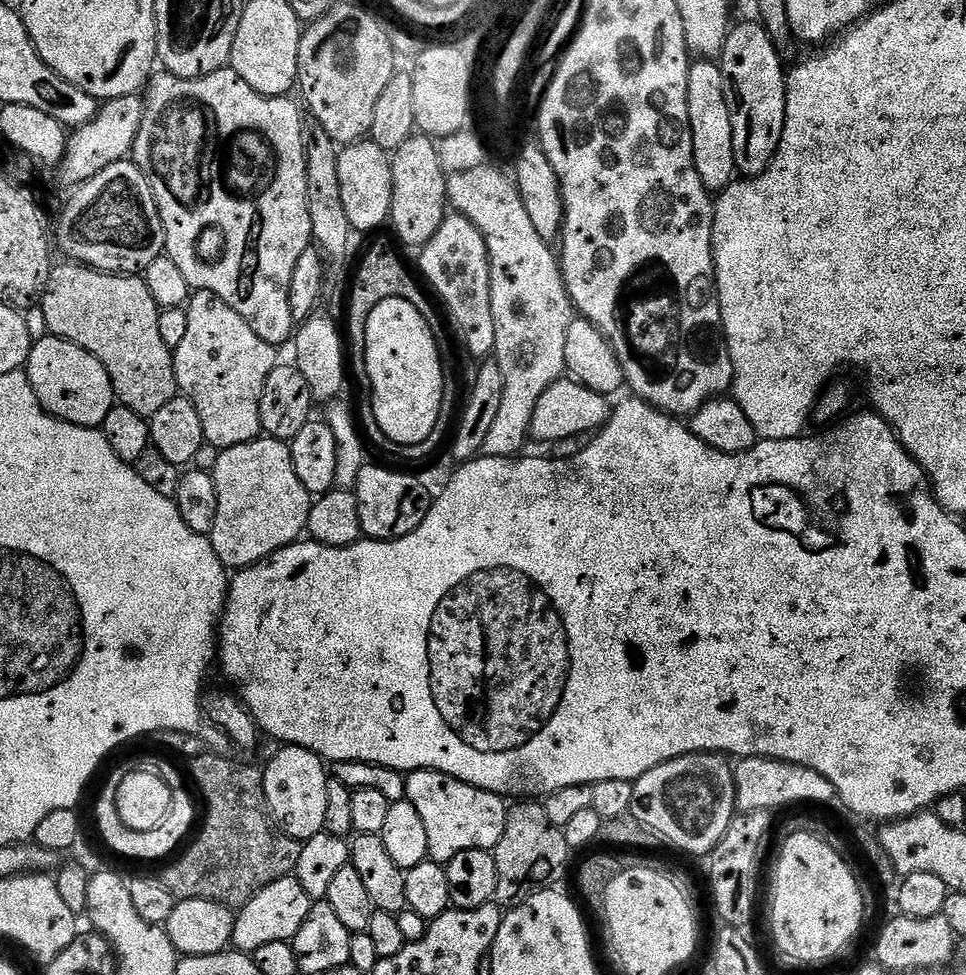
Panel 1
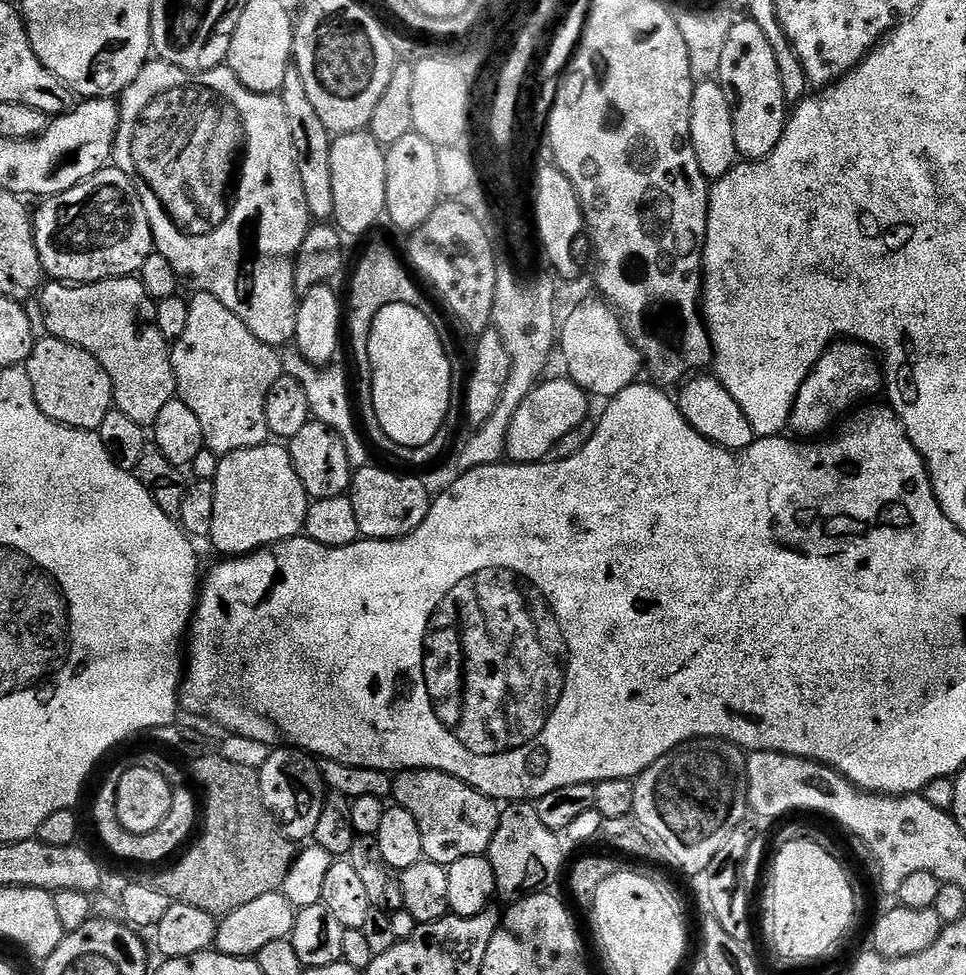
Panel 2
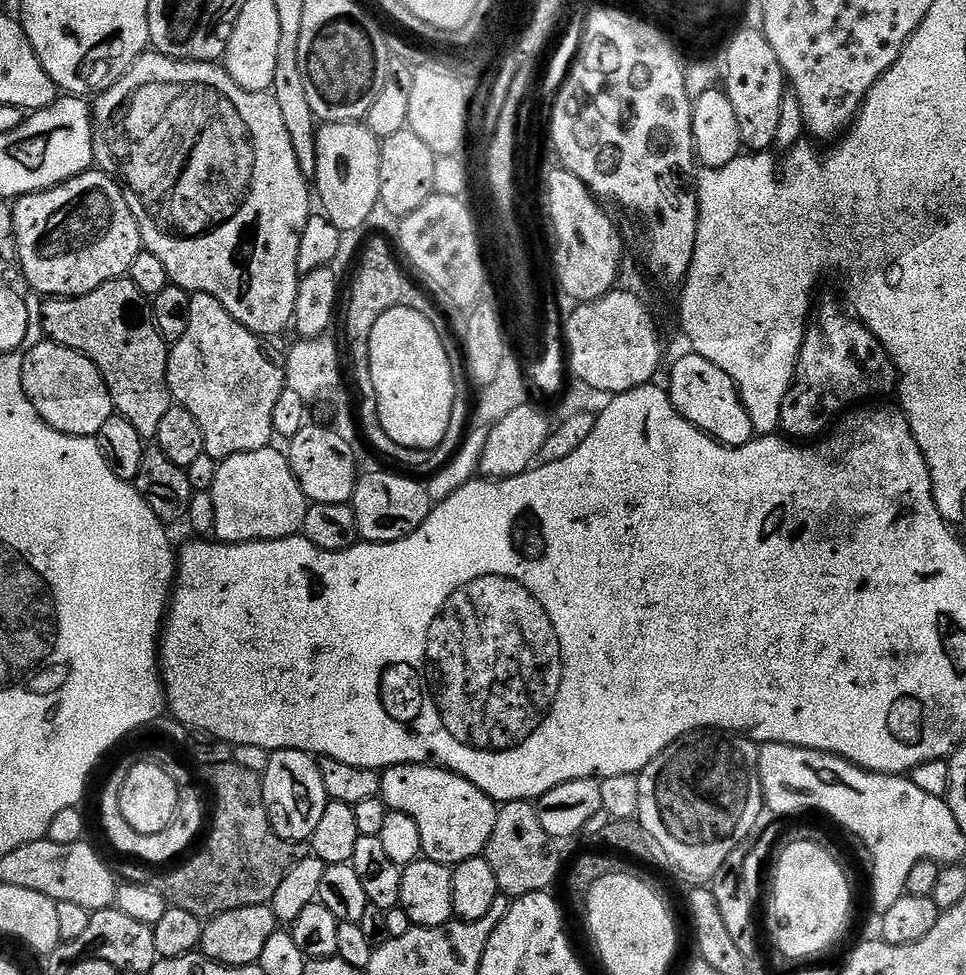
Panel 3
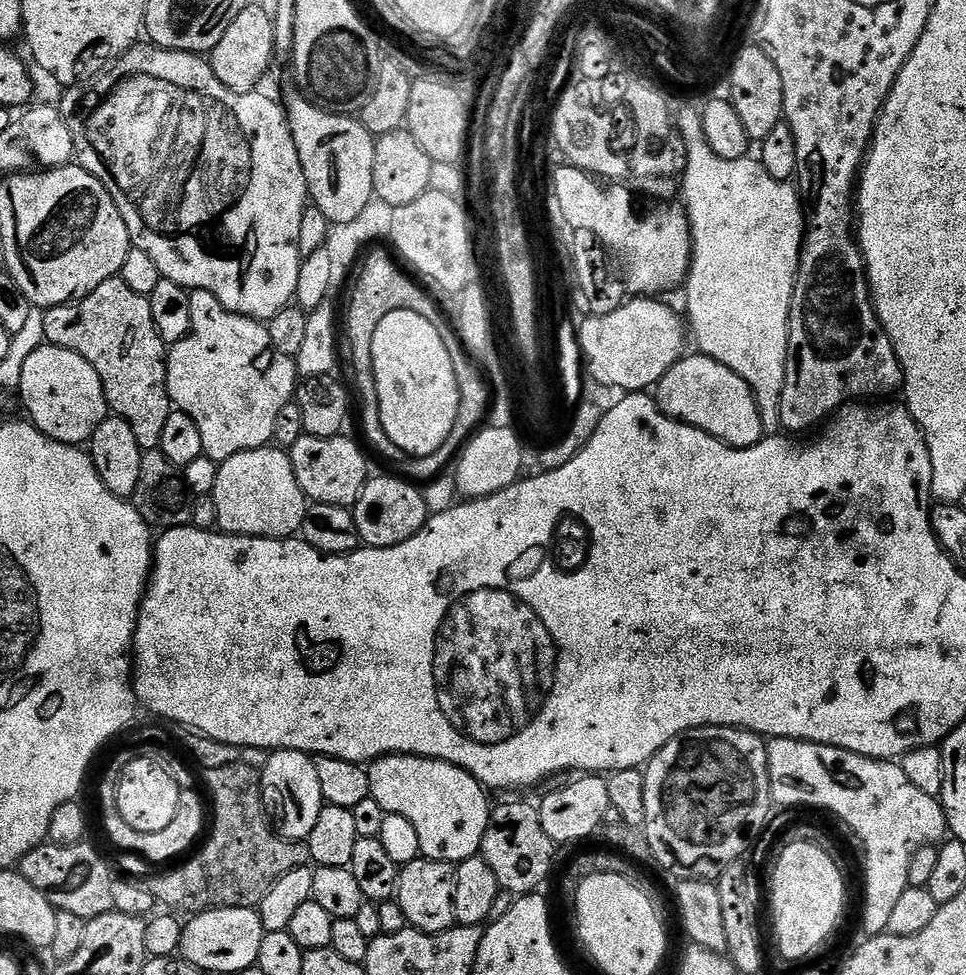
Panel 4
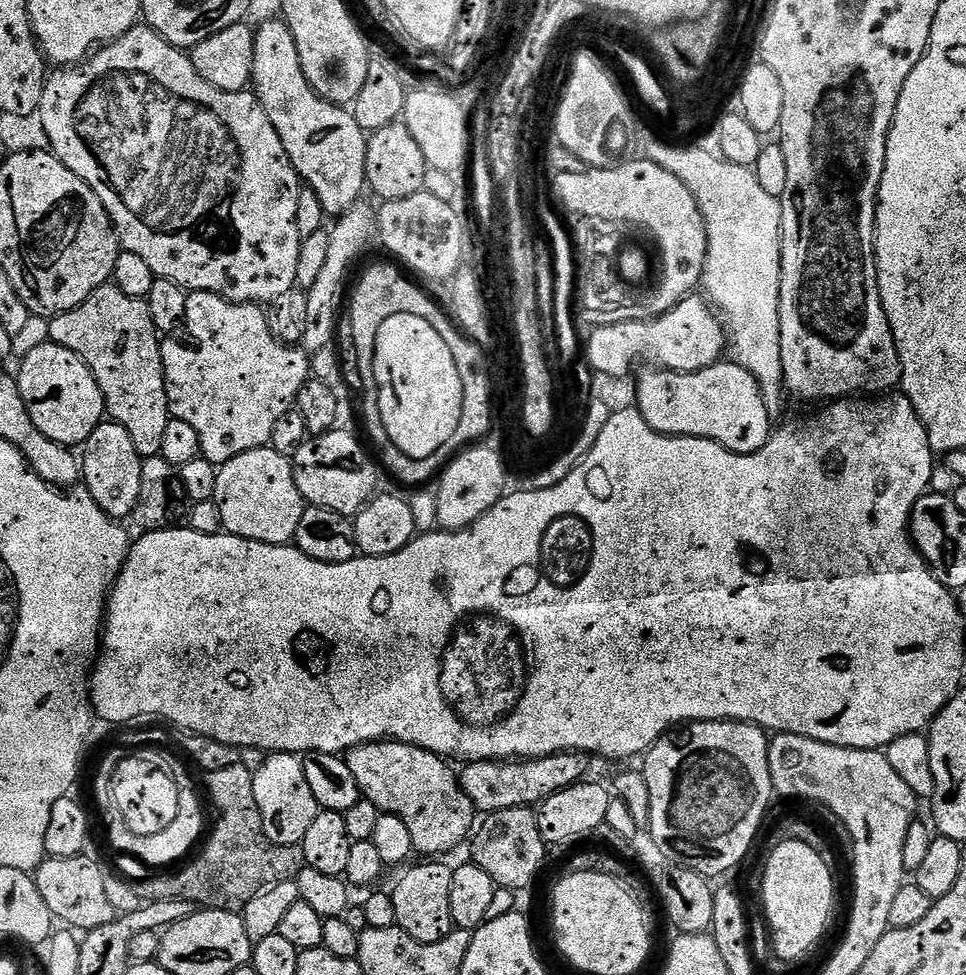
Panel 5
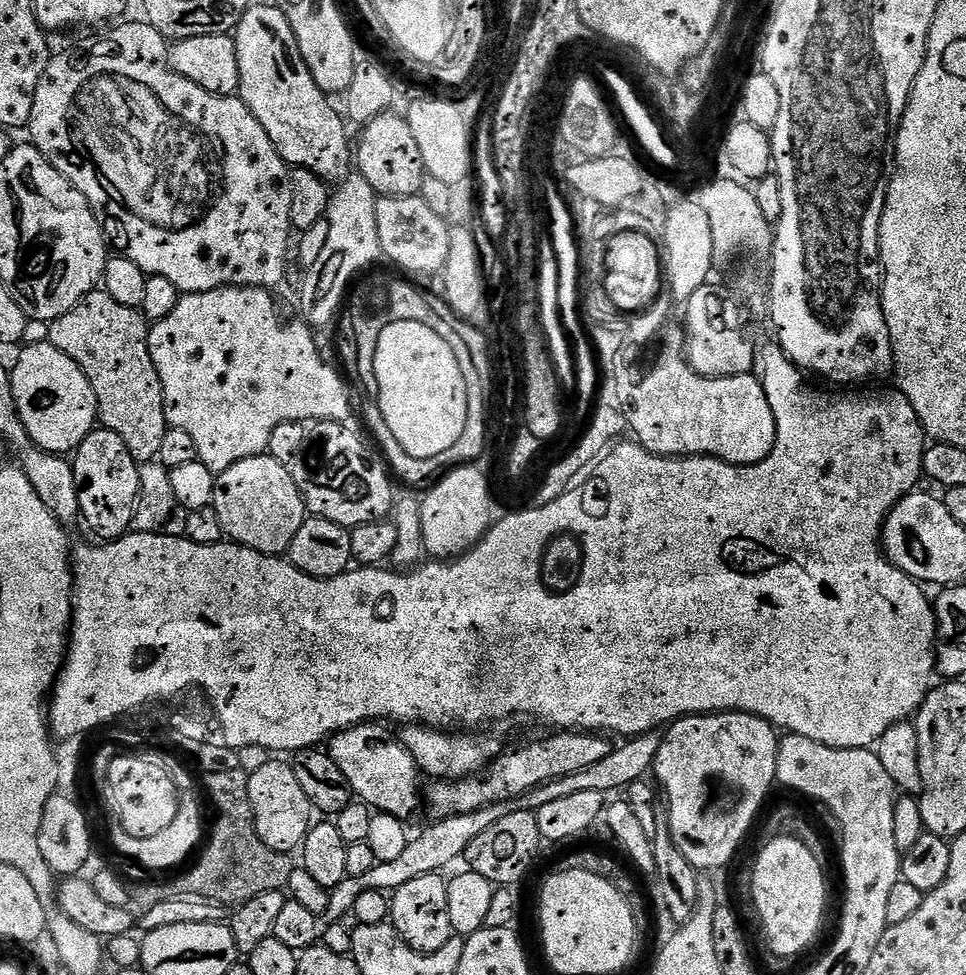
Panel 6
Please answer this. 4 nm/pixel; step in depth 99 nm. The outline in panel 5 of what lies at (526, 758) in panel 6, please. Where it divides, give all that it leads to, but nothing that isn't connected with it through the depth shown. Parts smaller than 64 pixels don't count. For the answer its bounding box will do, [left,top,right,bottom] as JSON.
[458,752,589,814]

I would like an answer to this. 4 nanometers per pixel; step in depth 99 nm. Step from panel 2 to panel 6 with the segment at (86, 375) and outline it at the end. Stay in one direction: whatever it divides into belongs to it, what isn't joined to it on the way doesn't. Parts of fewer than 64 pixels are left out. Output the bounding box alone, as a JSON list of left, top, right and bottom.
[11,342,97,454]

